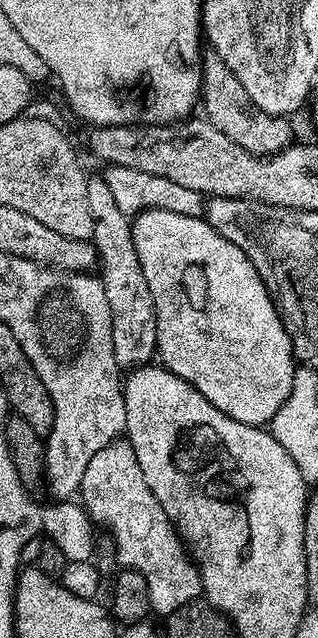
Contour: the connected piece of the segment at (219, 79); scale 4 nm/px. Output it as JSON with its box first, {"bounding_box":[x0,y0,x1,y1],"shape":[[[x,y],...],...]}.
{"bounding_box":[199,49,293,156],"shape":[[[208,49],[203,52],[199,69],[199,102],[202,104],[203,118],[212,123],[214,129],[226,133],[234,145],[242,145],[242,149],[251,155],[266,156],[277,155],[293,142],[292,127],[288,124],[291,122],[283,115],[271,115],[266,113],[266,109],[258,109],[250,93],[246,93],[242,81],[230,73],[230,65],[226,65],[226,61],[222,61],[216,51]]]}

